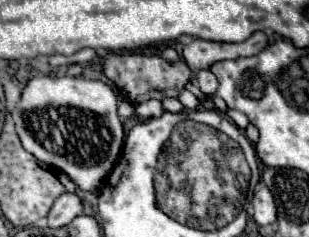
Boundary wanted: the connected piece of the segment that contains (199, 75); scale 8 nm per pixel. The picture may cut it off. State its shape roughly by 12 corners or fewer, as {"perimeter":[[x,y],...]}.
{"perimeter":[[210,70],[196,72],[200,90],[208,96],[216,92],[218,80]]}

